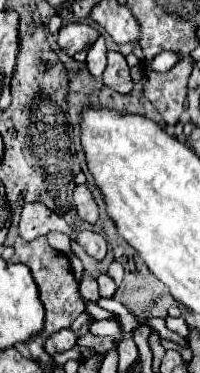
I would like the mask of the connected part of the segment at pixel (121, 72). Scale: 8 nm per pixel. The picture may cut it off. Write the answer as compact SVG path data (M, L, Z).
M117 51L107 53L107 67L103 73L103 83L119 93L129 93L133 89L129 65L121 53L117 53Z

